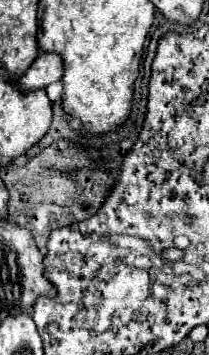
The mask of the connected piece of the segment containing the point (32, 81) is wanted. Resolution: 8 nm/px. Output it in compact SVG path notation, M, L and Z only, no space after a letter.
M42 51L36 61L30 65L30 69L18 79L18 83L22 85L22 89L30 91L30 89L44 89L50 83L54 83L56 79L62 77L64 73L64 65L62 65L62 57L58 53L46 53Z

